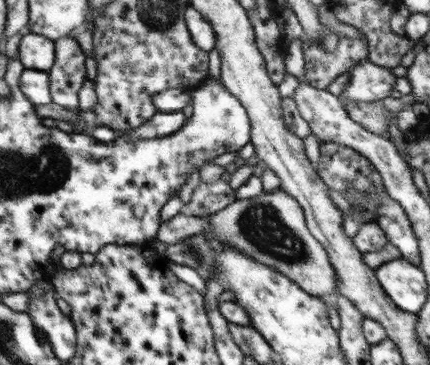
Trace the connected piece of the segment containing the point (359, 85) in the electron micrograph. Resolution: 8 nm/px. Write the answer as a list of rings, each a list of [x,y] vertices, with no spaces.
[[[365,58],[350,69],[348,85],[340,97],[349,106],[381,101],[390,96],[395,83],[396,78],[389,68],[377,66]]]

